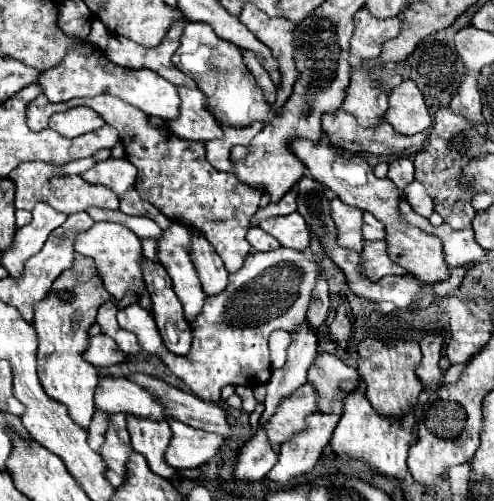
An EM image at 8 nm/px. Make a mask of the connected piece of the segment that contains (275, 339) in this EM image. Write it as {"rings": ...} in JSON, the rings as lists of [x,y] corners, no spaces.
{"rings":[[[283,330],[274,331],[269,337],[269,349],[271,357],[271,367],[280,369],[285,365],[287,348],[290,345],[291,336]]]}

